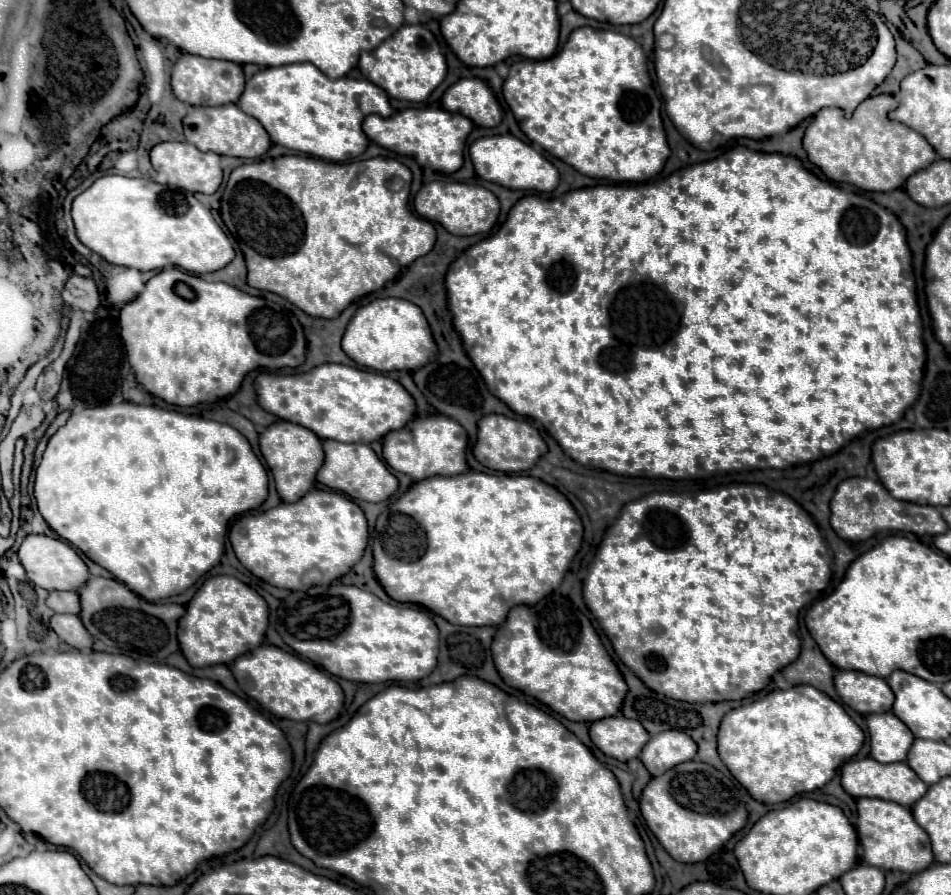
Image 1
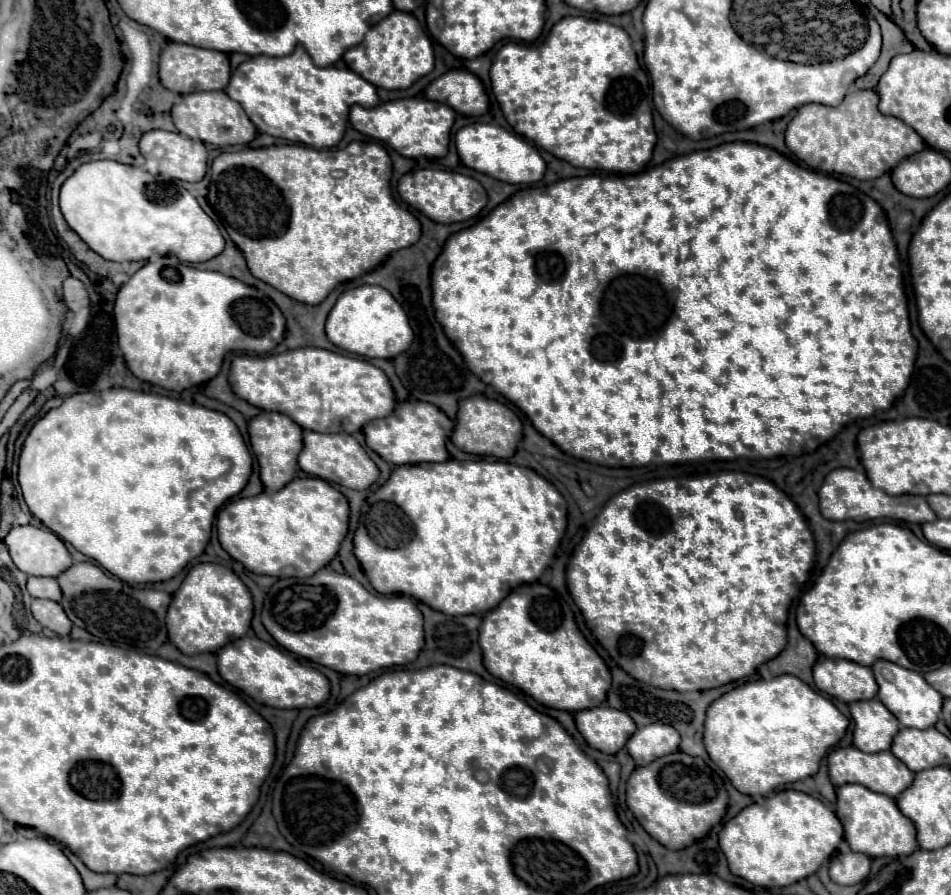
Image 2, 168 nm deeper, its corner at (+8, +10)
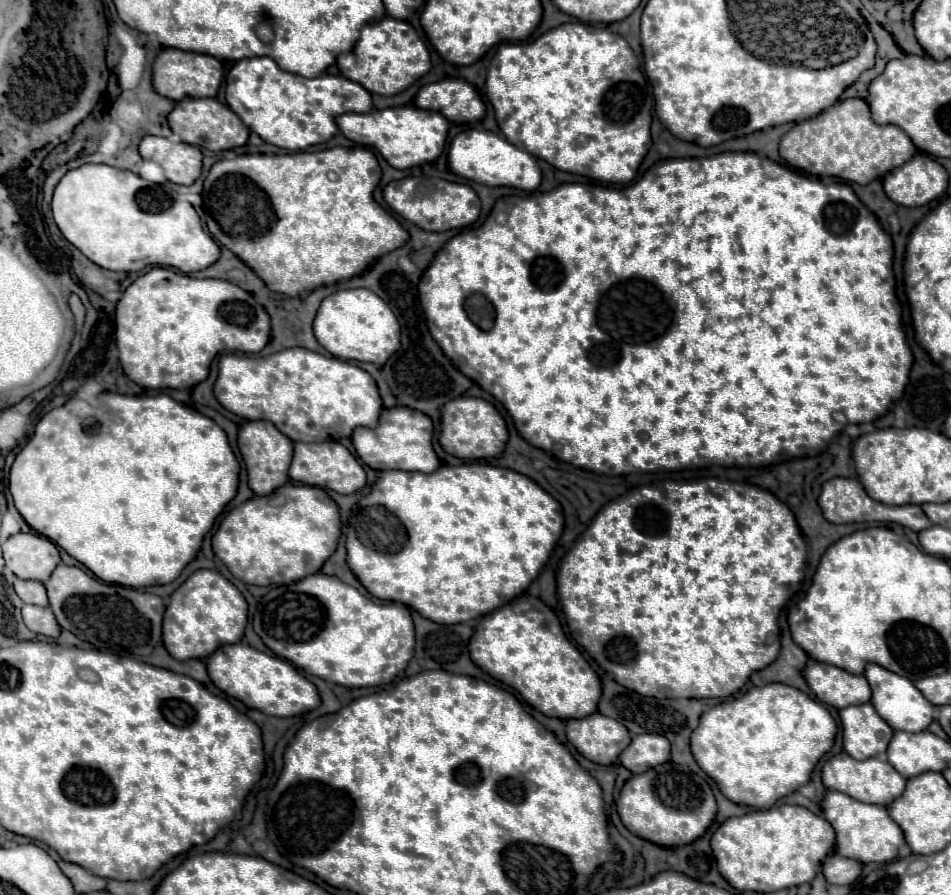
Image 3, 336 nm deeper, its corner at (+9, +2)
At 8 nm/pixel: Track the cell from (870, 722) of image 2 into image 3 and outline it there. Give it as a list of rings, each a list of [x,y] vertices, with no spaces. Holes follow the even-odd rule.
[[[870,702],[840,710],[844,752],[856,760],[882,756],[894,730],[878,716]]]

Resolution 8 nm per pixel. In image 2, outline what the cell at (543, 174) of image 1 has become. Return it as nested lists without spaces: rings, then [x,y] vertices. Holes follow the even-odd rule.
[[[493,124],[463,126],[455,134],[455,146],[465,166],[509,184],[535,184],[543,178],[545,168],[547,168],[545,160],[541,158],[541,154],[529,140]]]

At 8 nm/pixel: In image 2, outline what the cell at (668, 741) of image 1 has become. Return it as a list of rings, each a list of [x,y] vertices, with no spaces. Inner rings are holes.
[[[655,722],[637,730],[627,742],[627,750],[637,766],[647,766],[659,756],[667,756],[667,752],[677,752],[679,744],[681,736],[673,726]]]

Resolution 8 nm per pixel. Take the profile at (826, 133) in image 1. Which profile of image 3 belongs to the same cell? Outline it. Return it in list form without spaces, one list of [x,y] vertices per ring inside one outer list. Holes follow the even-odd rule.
[[[862,98],[840,100],[820,112],[816,118],[798,122],[782,136],[780,156],[794,168],[802,168],[814,176],[838,176],[848,182],[868,184],[882,178],[890,168],[904,164],[916,154],[912,140],[894,124],[874,124],[868,104]]]

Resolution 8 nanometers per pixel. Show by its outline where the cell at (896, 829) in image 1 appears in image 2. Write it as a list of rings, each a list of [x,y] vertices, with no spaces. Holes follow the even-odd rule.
[[[845,784],[837,788],[837,816],[845,828],[845,840],[853,852],[879,856],[909,856],[917,848],[915,824],[897,808],[895,800],[871,792],[861,784]]]

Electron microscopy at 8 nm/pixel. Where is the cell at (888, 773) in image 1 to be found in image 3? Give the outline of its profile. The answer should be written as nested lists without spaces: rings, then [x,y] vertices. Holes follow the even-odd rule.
[[[846,752],[832,756],[822,766],[822,782],[828,790],[838,790],[838,792],[844,792],[844,794],[860,800],[860,802],[878,804],[878,806],[892,804],[906,788],[906,780],[886,760],[880,760],[880,758],[854,760],[852,756],[846,756]]]

